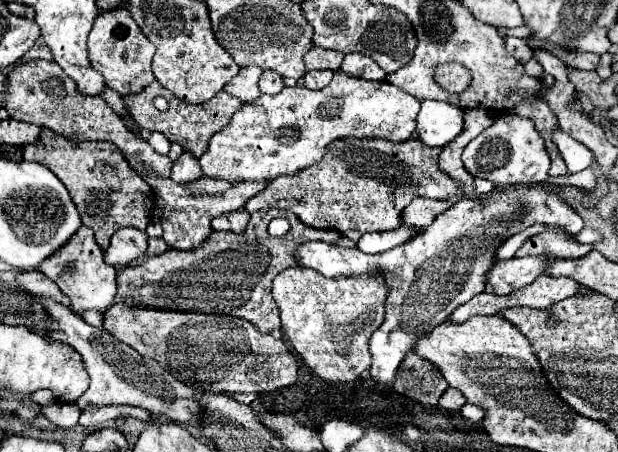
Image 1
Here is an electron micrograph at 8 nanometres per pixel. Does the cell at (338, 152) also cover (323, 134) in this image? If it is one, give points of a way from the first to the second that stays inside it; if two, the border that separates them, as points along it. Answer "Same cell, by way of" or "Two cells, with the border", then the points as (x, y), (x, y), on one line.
Two cells, with the border (302, 170), (323, 161), (328, 148), (334, 142), (348, 138), (375, 138)

